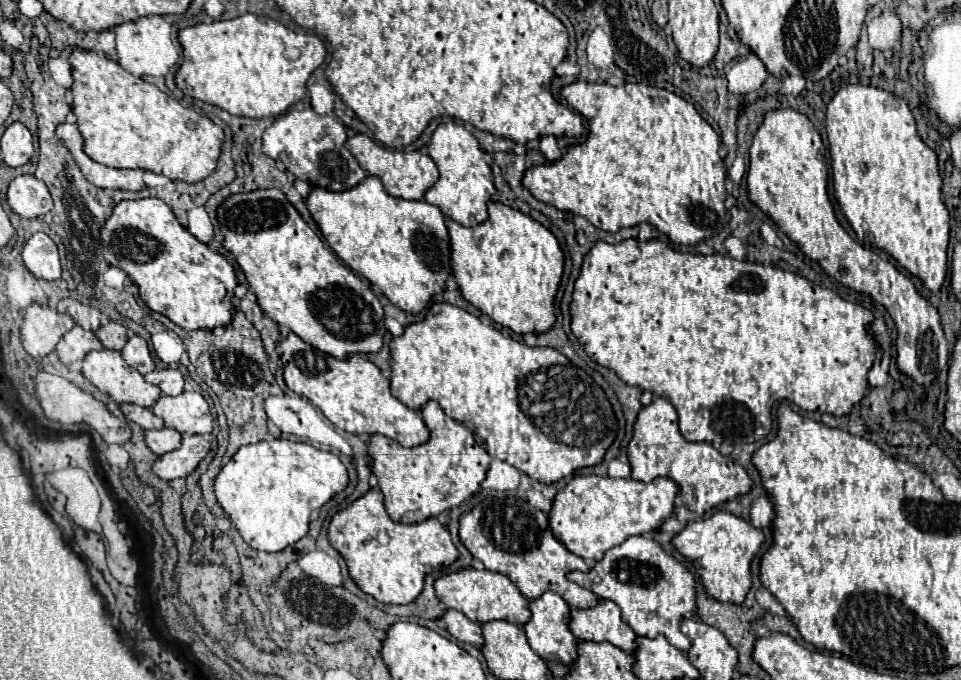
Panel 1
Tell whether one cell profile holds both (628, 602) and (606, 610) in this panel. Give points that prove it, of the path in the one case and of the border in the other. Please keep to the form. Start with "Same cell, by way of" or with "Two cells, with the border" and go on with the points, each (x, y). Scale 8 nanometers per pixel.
Two cells, with the border (600, 599), (615, 602), (621, 608), (622, 619), (633, 629), (633, 632), (638, 637)

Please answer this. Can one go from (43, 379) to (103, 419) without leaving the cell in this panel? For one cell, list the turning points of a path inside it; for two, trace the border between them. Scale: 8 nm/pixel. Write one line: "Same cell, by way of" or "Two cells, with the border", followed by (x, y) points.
Same cell, by way of (72, 401)

